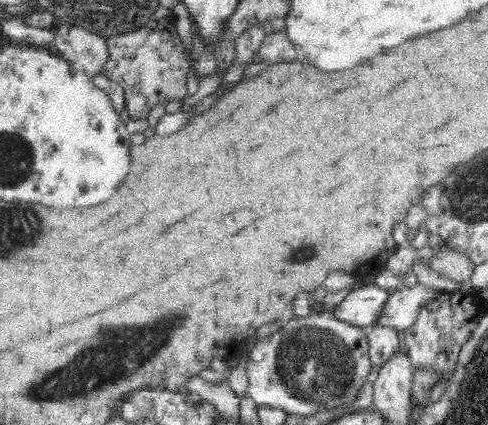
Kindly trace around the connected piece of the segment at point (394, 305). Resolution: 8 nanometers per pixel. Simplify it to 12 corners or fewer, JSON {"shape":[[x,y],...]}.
{"shape":[[419,282],[391,292],[375,324],[403,333],[439,293]]}

